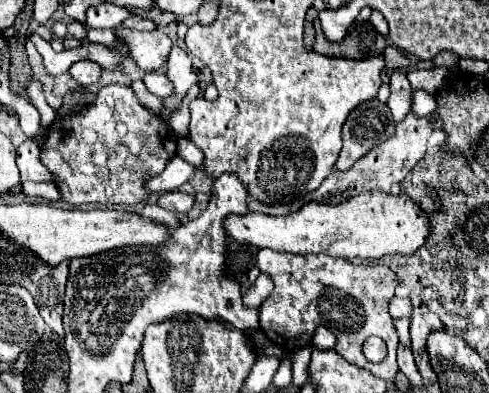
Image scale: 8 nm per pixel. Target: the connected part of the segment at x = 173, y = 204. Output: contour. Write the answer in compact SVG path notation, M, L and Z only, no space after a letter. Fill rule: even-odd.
M173 190L173 192L165 192L165 194L157 200L157 204L159 204L161 208L165 208L165 210L173 210L173 212L187 214L187 212L193 208L195 200L193 200L193 196L189 196L189 194L185 194L185 192Z

